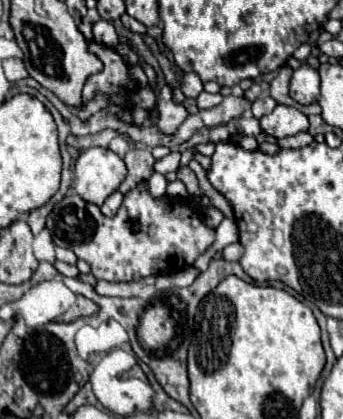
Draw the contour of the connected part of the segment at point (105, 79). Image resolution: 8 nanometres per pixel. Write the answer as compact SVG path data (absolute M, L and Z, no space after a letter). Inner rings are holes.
M90 43L88 45L90 51L94 55L100 57L100 61L104 63L104 71L100 75L92 75L88 77L82 97L84 103L90 101L96 93L106 93L106 95L114 95L114 93L124 93L124 91L134 91L138 89L136 83L130 81L128 77L128 65L126 61L116 53L116 49L108 49L102 43Z

